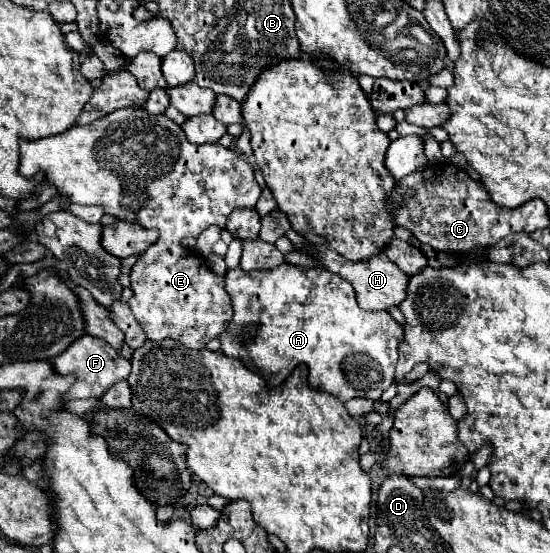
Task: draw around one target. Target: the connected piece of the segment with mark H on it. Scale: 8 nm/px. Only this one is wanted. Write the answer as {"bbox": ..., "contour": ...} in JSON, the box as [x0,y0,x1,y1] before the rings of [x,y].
{"bbox":[302,250,408,310],"contour":[[[302,250],[304,254],[310,254],[314,260],[318,260],[326,270],[342,276],[344,280],[348,280],[352,284],[352,288],[356,290],[356,298],[358,304],[364,310],[388,310],[388,306],[392,304],[400,304],[406,296],[406,284],[408,284],[408,274],[404,274],[402,270],[398,270],[398,266],[394,266],[394,262],[390,262],[384,254],[374,254],[374,258],[368,258],[366,262],[346,262],[346,258],[336,256],[330,258],[324,252],[318,250]]]}

